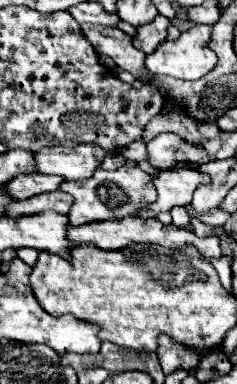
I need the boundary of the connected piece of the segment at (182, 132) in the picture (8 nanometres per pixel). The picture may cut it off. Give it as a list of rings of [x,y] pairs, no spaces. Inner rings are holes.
[[[178,103],[178,107],[174,107],[172,111],[162,111],[153,117],[142,132],[142,142],[146,144],[159,134],[170,132],[198,145],[203,139],[212,139],[220,133],[216,123],[194,121],[182,109],[184,105]]]

